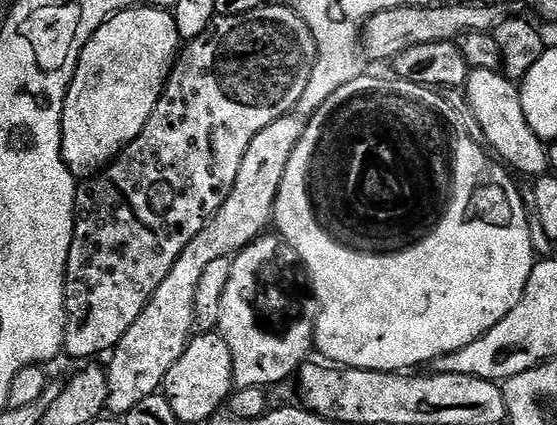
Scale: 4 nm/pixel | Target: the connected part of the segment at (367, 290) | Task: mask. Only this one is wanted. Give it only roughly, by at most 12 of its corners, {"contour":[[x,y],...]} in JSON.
{"contour":[[359,76],[272,224],[334,366],[413,371],[523,299],[510,170]]}

